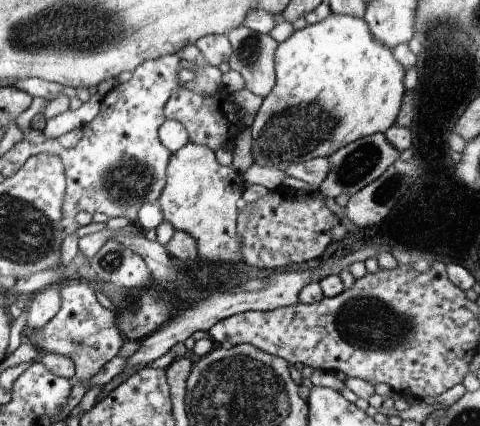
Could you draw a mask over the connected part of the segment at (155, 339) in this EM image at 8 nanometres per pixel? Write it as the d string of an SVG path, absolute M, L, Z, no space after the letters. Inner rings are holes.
M306 269L304 271L284 271L284 273L276 273L269 277L266 287L258 291L243 291L240 288L236 292L232 291L217 291L212 293L210 297L199 300L196 305L184 309L182 315L178 315L176 319L169 320L159 331L152 333L142 340L142 346L132 357L126 361L121 377L128 379L134 373L138 373L140 369L148 367L156 359L161 358L172 350L172 347L177 343L184 342L189 337L193 336L198 331L208 332L216 323L224 319L228 319L235 314L245 313L248 311L270 311L286 306L292 306L298 303L298 295L306 285L310 285L312 281L319 281L314 275L315 270Z

